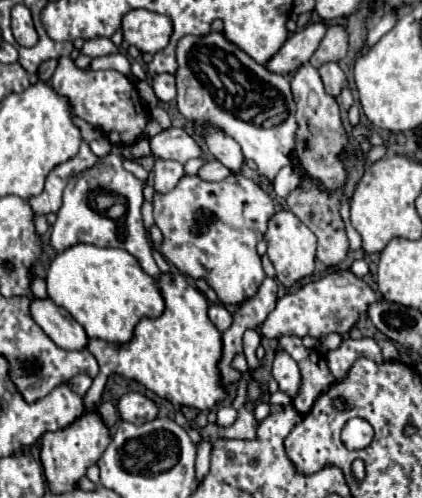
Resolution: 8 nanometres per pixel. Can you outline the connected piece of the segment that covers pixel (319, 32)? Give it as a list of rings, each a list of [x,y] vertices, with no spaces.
[[[322,22],[308,24],[304,30],[292,34],[264,66],[270,68],[270,72],[292,74],[304,62],[310,60],[310,56],[318,50],[318,44],[322,42],[324,34],[326,34],[326,26]]]

